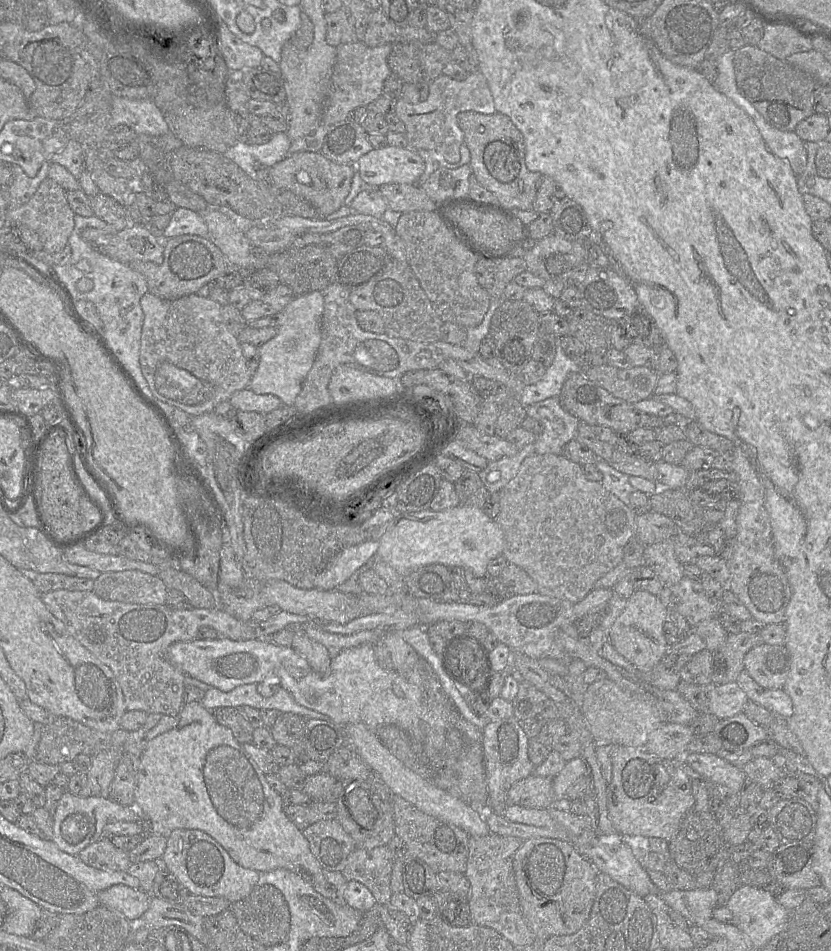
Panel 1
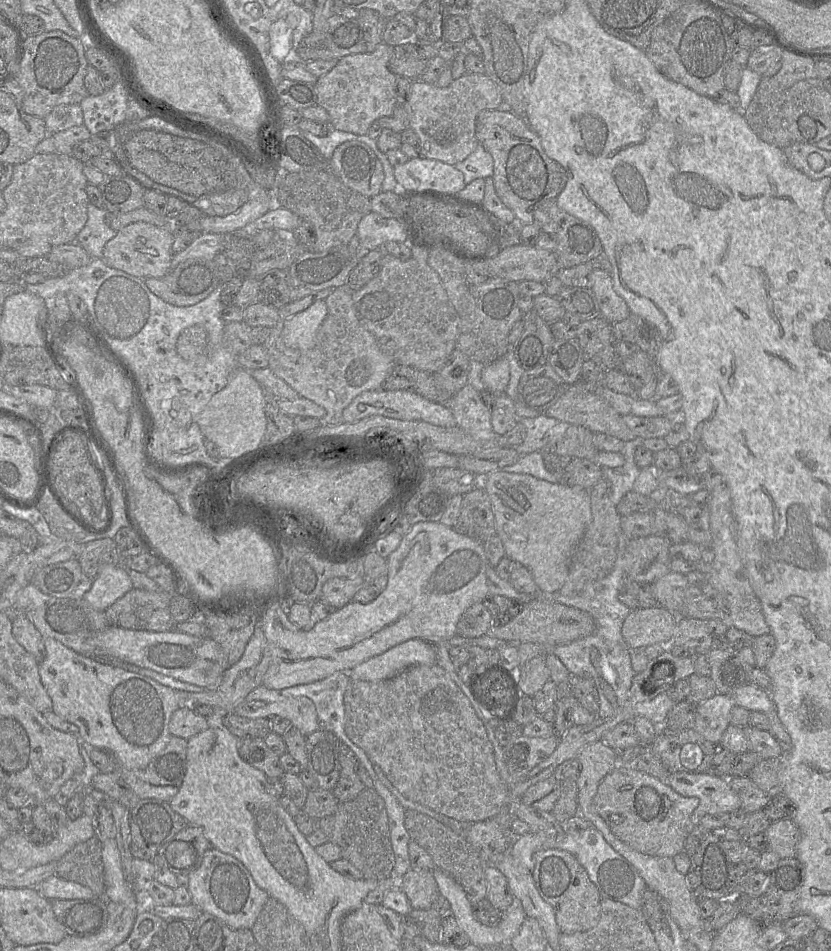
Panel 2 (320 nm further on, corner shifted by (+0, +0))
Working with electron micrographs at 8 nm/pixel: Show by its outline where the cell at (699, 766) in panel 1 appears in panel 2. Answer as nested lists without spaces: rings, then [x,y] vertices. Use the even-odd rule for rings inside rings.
[[[670,772],[667,783],[680,795],[696,797],[699,805],[690,819],[690,828],[699,825],[701,818],[709,813],[732,813],[741,808],[741,799],[730,786],[729,778],[718,777],[708,772]]]

